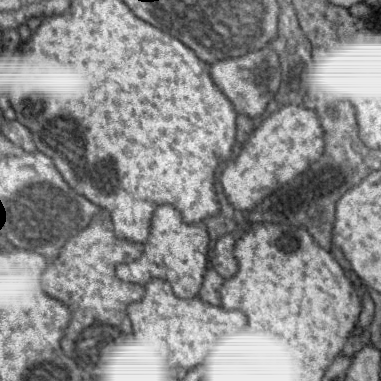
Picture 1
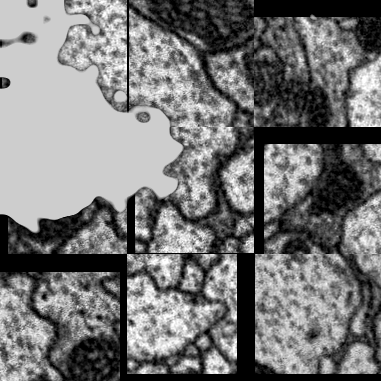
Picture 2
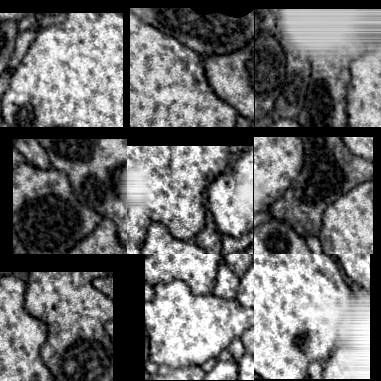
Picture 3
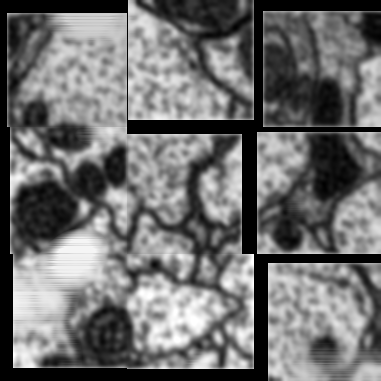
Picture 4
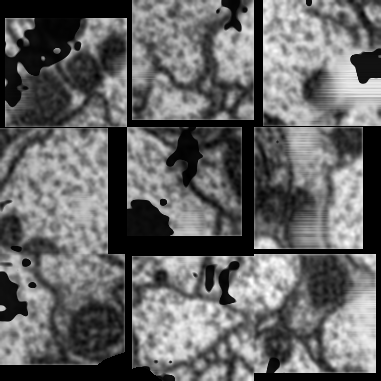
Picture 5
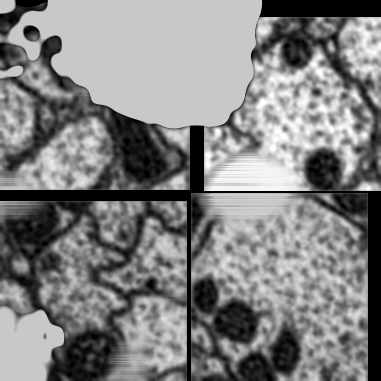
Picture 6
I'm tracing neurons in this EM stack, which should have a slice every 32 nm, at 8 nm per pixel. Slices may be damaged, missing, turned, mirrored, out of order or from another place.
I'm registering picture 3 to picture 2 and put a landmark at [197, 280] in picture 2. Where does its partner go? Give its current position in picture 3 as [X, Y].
[231, 287]

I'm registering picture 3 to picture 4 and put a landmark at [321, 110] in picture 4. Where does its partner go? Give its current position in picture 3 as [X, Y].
[314, 108]

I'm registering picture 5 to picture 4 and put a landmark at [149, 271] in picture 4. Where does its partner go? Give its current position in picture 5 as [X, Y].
[155, 286]

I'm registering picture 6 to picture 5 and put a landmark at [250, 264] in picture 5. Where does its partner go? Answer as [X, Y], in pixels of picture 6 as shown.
[258, 88]

